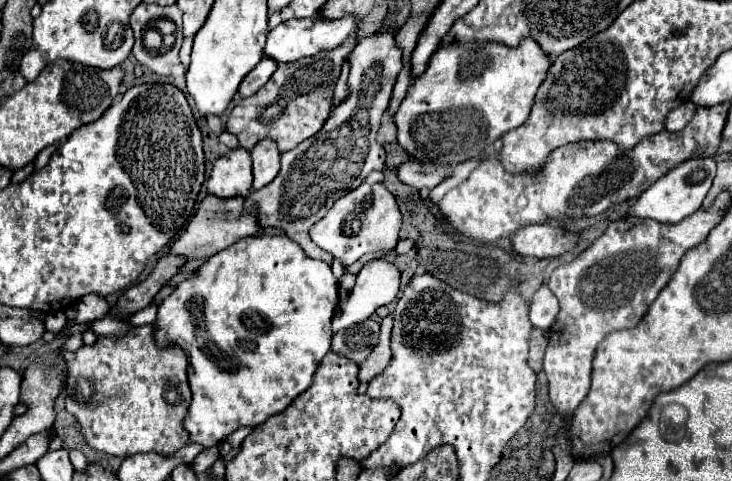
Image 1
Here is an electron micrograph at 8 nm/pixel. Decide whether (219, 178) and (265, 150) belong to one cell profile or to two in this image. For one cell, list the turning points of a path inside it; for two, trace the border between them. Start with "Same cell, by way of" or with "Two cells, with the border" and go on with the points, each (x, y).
Two cells, with the border (250, 150), (253, 169), (253, 183), (251, 188), (252, 191)

